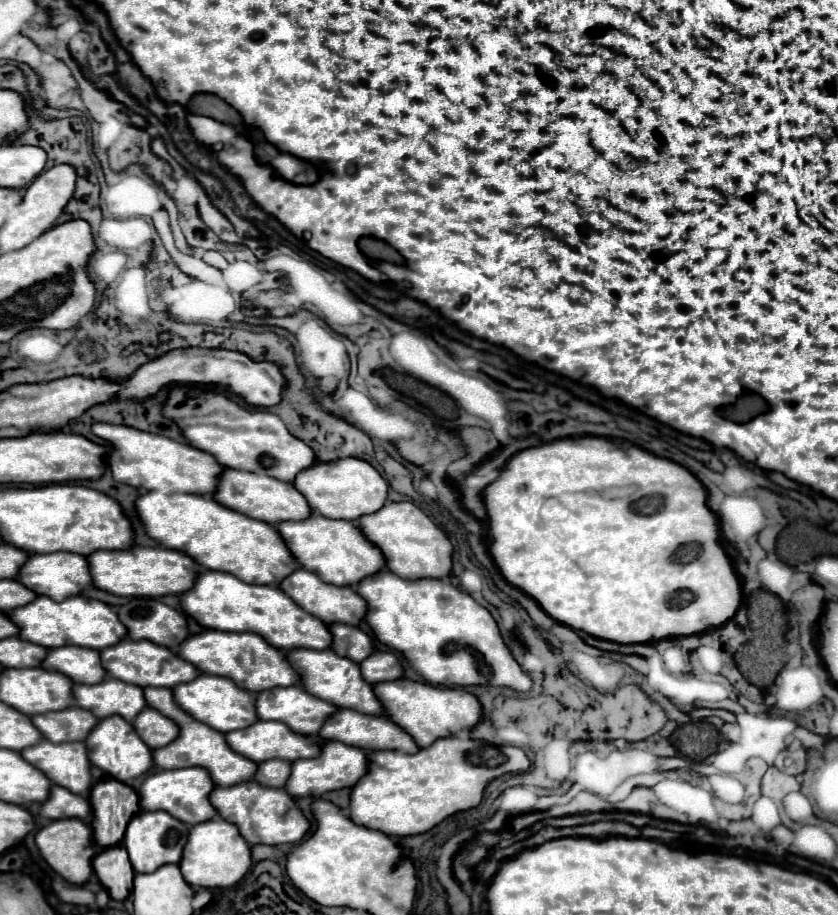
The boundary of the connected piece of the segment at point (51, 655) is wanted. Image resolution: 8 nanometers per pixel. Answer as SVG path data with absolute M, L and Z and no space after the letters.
M80 646L50 648L42 668L60 672L76 684L98 684L104 678L104 668L98 660L98 650Z

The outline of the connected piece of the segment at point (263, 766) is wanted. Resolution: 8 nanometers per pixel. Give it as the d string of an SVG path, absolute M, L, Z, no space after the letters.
M264 760L264 762L258 762L254 780L262 786L284 788L288 776L290 776L290 762L286 762L286 760Z

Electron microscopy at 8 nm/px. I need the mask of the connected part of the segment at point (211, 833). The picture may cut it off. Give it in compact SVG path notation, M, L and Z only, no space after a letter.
M214 816L208 822L190 828L186 848L182 852L182 860L178 862L178 868L190 886L230 888L244 878L250 864L252 864L250 846L246 844L246 840L242 840L238 828L228 820Z

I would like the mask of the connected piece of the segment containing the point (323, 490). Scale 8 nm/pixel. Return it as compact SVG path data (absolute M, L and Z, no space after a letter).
M342 458L332 462L316 462L298 472L294 478L294 488L308 500L312 512L326 518L358 520L360 516L376 512L384 506L388 482L368 462L358 458Z

